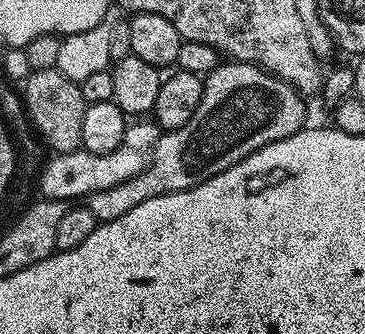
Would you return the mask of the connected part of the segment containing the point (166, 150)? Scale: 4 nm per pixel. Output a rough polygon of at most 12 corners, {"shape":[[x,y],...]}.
{"shape":[[258,65],[206,74],[196,115],[88,207],[99,223],[196,187],[307,124]]}

